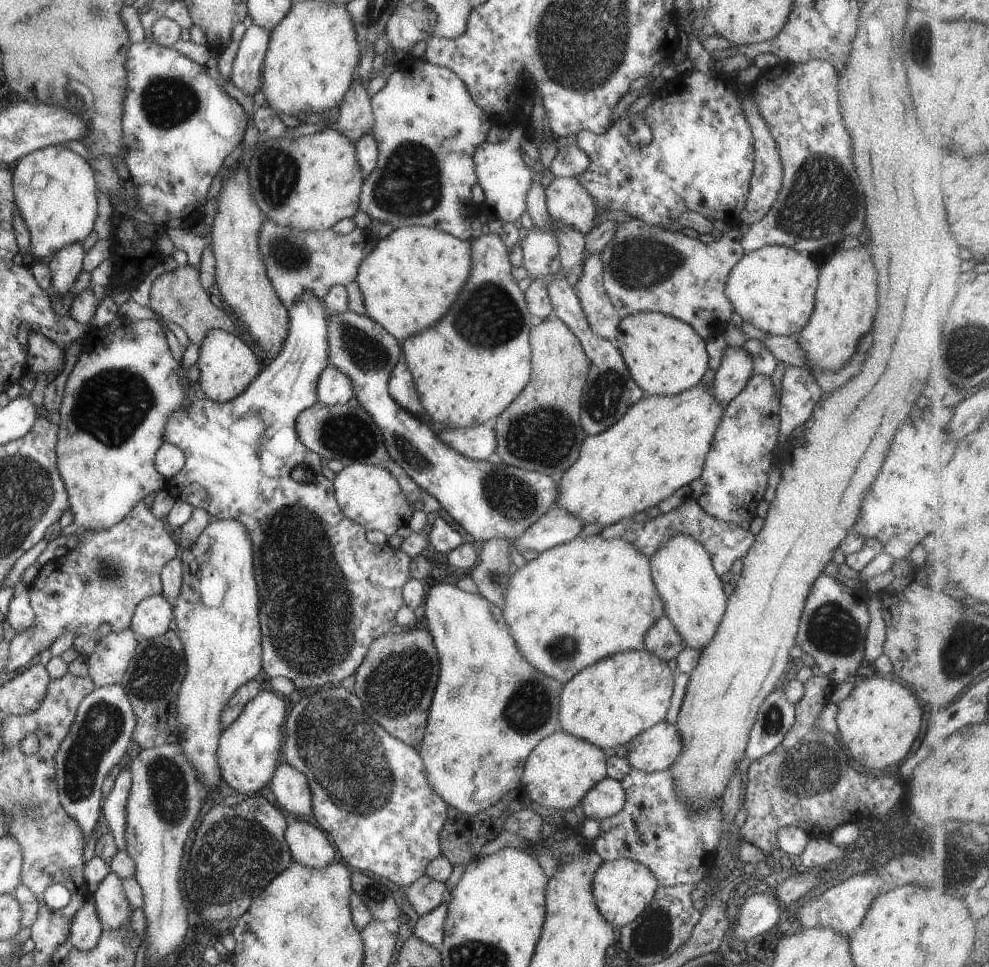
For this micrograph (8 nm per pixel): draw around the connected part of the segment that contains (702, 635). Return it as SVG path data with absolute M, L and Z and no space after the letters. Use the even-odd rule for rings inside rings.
M675 534L651 554L648 567L656 592L663 602L664 615L679 632L685 647L703 649L717 631L726 604L722 583L713 571L707 550L691 536Z

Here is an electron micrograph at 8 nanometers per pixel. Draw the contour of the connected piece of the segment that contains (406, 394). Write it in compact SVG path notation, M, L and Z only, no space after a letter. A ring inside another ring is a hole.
M399 354L399 360L391 370L387 382L387 391L400 408L408 411L411 415L418 414L421 418L424 417L411 374L402 359L402 354Z

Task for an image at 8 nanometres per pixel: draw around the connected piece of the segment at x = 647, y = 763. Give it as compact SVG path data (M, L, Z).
M659 722L631 738L625 759L631 769L642 772L663 771L669 768L681 750L681 736L675 724Z

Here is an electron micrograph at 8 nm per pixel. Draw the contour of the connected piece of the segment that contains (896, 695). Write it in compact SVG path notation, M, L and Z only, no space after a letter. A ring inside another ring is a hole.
M869 676L869 678L865 678L860 684L857 684L849 692L849 694L841 700L841 702L837 703L837 712L835 712L835 726L837 726L839 739L842 741L843 745L849 750L849 754L851 754L851 758L853 760L857 760L861 766L867 766L867 768L871 768L871 770L881 770L881 768L887 768L887 766L893 766L895 762L901 762L903 758L906 758L909 754L911 754L911 750L914 749L916 743L919 741L921 736L921 716L923 716L923 712L921 712L921 702L919 702L914 694L910 692L910 688L905 686L903 683L895 680L890 676Z

